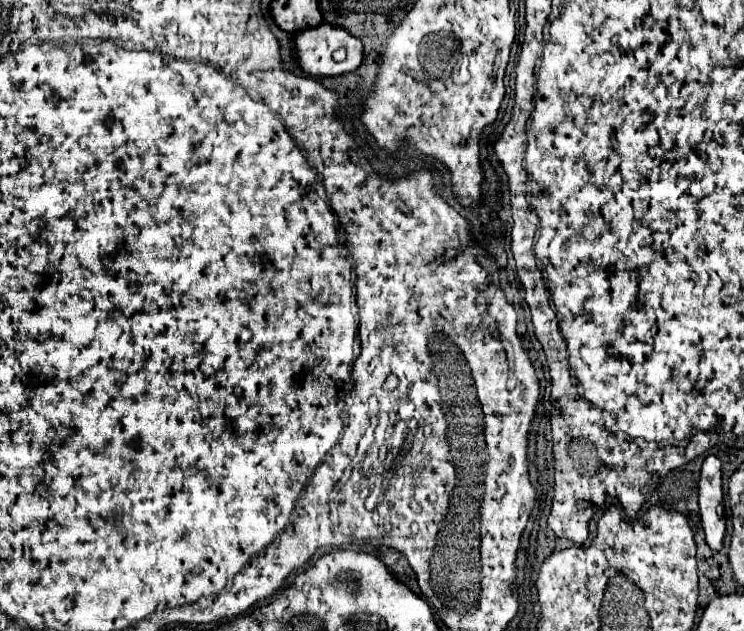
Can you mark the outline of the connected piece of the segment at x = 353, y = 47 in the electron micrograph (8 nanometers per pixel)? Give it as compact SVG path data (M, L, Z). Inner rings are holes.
M320 23L318 27L304 29L304 31L294 35L294 43L296 43L296 55L298 55L298 61L300 61L300 67L310 75L342 75L342 73L350 73L350 71L356 71L364 61L364 45L362 45L362 41L358 37L354 37L350 31L346 31L344 27L338 27L338 25ZM340 47L346 49L346 59L342 63L336 63L332 59L332 53L336 49L340 49Z

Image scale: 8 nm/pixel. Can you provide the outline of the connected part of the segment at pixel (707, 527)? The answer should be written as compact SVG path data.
M708 455L702 463L700 471L700 481L698 481L698 505L700 505L700 523L706 533L706 543L714 549L720 551L722 547L722 537L724 537L724 505L722 505L722 469L720 469L720 459L716 455Z

